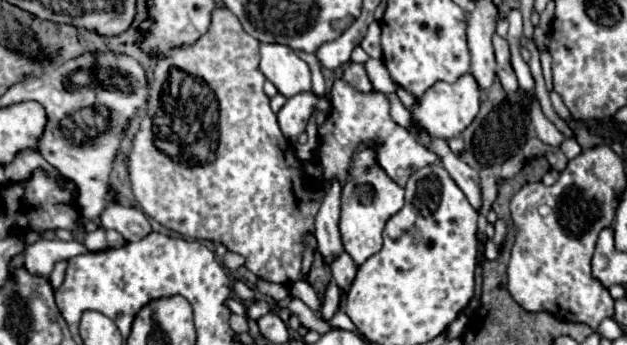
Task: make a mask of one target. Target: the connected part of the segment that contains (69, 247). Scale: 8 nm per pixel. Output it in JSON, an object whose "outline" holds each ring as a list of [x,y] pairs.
{"outline":[[[37,240],[31,246],[25,246],[25,270],[33,276],[49,276],[53,266],[59,260],[89,252],[81,242],[61,242],[61,240]]]}

